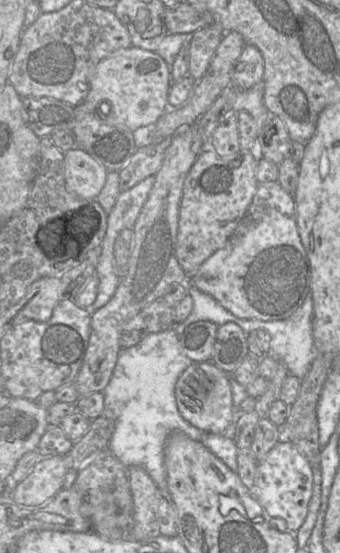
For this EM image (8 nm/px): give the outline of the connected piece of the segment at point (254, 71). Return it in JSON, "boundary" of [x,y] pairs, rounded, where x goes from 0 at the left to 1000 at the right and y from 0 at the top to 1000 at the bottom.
{"boundary":[[[721,80],[679,141],[679,152],[700,163],[721,163],[774,146],[774,103],[747,81]]]}

